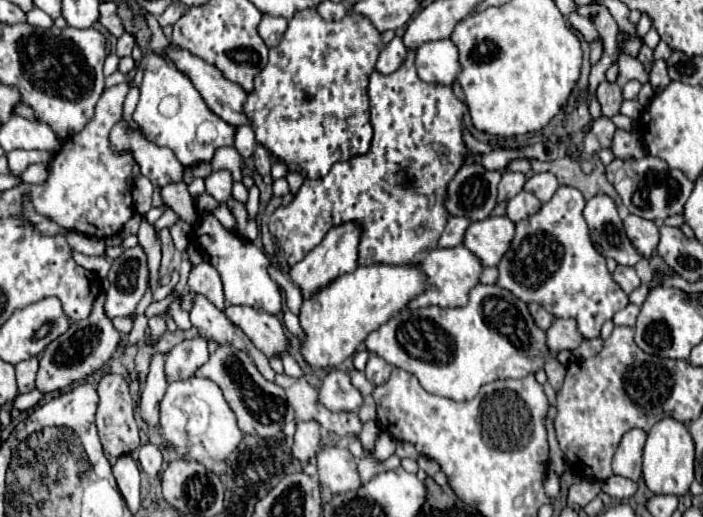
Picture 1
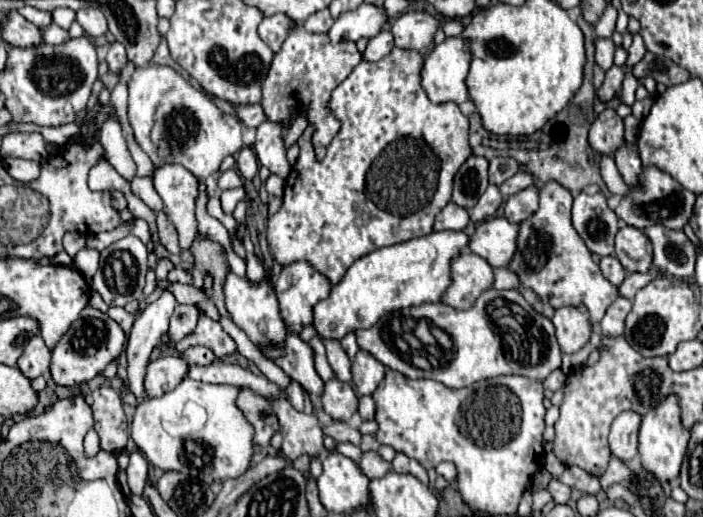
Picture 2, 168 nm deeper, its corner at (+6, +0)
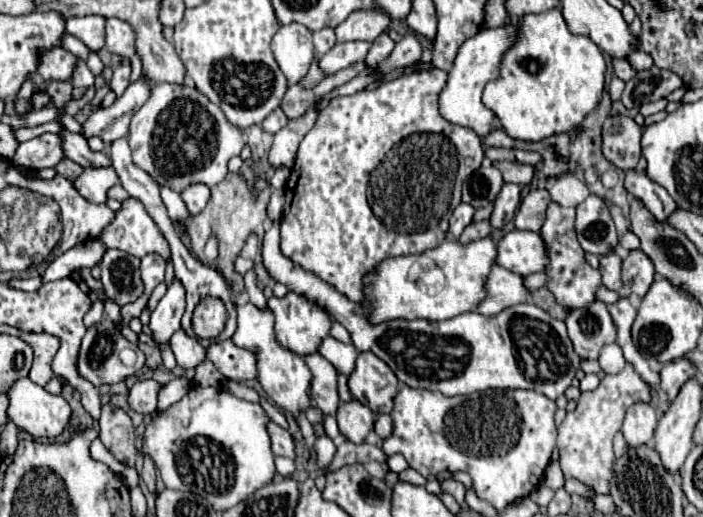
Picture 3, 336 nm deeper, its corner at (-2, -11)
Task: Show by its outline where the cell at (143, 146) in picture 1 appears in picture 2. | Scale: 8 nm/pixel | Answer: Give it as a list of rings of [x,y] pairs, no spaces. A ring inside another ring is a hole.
[[[163,164],[153,172],[153,186],[165,204],[169,220],[179,232],[179,248],[189,250],[197,236],[195,220],[195,198],[197,178],[179,164]]]

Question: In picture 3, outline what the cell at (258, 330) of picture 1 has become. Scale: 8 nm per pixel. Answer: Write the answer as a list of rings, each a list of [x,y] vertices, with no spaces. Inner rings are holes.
[[[319,353],[305,357],[307,367],[313,373],[311,383],[311,399],[325,415],[333,415],[339,409],[339,395],[337,395],[337,369],[323,359]]]

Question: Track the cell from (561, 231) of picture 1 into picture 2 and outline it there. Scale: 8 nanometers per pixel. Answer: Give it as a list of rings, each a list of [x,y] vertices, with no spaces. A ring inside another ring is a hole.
[[[547,182],[539,190],[539,210],[519,224],[517,252],[507,268],[517,274],[521,288],[531,288],[551,308],[585,306],[591,324],[599,324],[607,308],[619,298],[619,288],[601,274],[587,244],[573,228],[571,202],[571,192],[559,182]]]

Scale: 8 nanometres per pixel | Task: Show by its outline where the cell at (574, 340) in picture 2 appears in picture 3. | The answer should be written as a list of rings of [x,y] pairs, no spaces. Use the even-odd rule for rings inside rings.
[[[593,301],[581,309],[571,309],[565,323],[573,347],[583,359],[597,359],[601,347],[615,343],[617,339],[613,317],[601,301]]]

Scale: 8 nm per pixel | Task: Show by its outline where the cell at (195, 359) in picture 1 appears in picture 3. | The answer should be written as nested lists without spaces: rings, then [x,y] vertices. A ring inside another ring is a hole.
[[[145,379],[145,381],[137,381],[127,395],[127,403],[131,407],[131,411],[141,413],[141,415],[153,415],[157,413],[157,393],[159,393],[159,383]]]

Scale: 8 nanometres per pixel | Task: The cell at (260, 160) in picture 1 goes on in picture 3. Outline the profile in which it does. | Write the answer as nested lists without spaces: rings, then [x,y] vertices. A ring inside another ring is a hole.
[[[311,105],[307,109],[305,115],[301,115],[299,119],[291,119],[287,123],[287,127],[283,127],[279,133],[275,133],[275,141],[273,147],[269,151],[269,163],[273,167],[293,167],[293,159],[297,153],[297,147],[301,143],[301,139],[307,135],[307,131],[315,125],[319,117],[319,111],[315,105]]]

